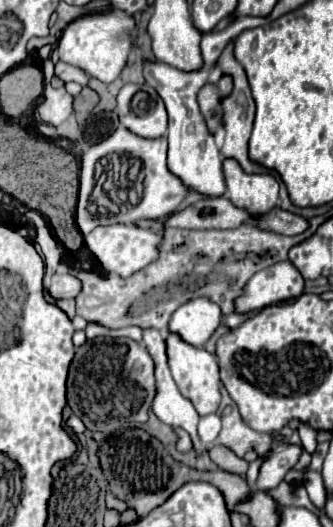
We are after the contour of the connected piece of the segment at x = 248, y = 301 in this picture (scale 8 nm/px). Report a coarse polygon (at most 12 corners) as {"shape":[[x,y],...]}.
{"shape":[[284,260],[256,272],[236,312],[264,308],[304,292]]}

